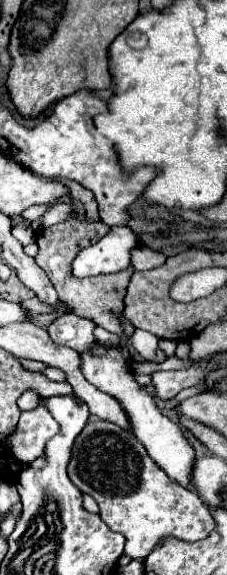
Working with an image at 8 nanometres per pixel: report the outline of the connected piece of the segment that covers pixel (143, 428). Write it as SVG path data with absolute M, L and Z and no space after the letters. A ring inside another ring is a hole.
M97 346L91 352L81 354L81 370L85 378L95 384L97 388L109 392L115 396L121 406L125 408L127 416L131 416L131 430L141 440L141 444L147 448L147 454L165 470L169 478L183 484L185 488L191 488L191 468L193 468L193 446L185 440L181 428L171 422L163 412L159 412L153 404L153 398L141 390L141 386L133 380L133 374L129 372L129 362L111 346Z

